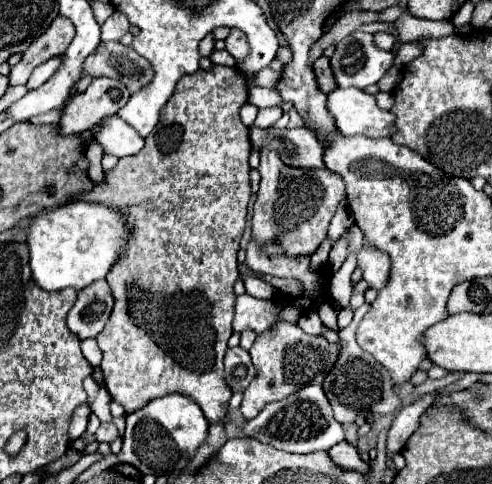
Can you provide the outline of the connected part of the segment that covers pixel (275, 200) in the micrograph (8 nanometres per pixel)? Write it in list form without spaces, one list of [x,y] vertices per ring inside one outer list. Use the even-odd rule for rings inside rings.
[[[261,150],[261,186],[253,204],[251,236],[257,246],[279,244],[289,258],[311,256],[327,236],[327,226],[335,214],[339,200],[345,196],[345,184],[341,190],[341,176],[321,170],[297,170],[281,162],[271,150]]]

